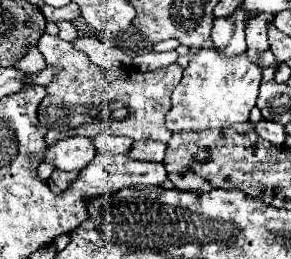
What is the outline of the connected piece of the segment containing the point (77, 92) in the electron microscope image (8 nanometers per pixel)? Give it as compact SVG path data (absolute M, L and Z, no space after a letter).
M50 34L40 38L38 50L46 58L46 64L60 66L56 80L46 88L46 96L38 108L38 120L48 130L46 142L50 146L70 136L94 138L98 134L122 134L132 140L170 140L172 134L166 130L164 116L170 110L170 94L182 80L182 68L178 64L152 72L136 68L106 70L92 64L70 42Z

